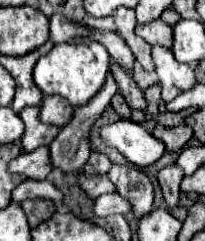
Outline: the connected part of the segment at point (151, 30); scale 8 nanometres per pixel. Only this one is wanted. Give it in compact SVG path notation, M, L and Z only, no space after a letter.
M161 18L153 20L151 24L137 24L135 34L141 36L143 40L147 40L149 44L159 44L165 48L171 48L173 44L173 32L171 32L171 24L165 24Z

